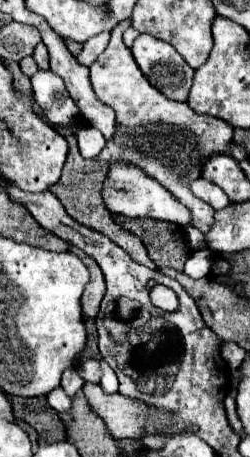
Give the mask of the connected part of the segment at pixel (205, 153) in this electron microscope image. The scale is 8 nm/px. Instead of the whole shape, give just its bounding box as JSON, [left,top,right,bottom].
[89,19,233,233]

